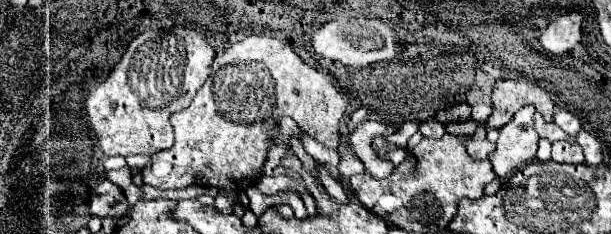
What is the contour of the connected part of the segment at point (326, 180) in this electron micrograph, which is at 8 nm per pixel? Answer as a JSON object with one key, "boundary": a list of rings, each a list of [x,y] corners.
{"boundary":[[[316,162],[316,170],[318,170],[318,178],[320,178],[322,186],[328,190],[328,194],[330,194],[334,200],[338,200],[338,202],[348,202],[348,196],[346,196],[344,188],[342,188],[340,178],[334,178],[334,176],[332,176],[322,164],[318,164],[318,162]]]}

